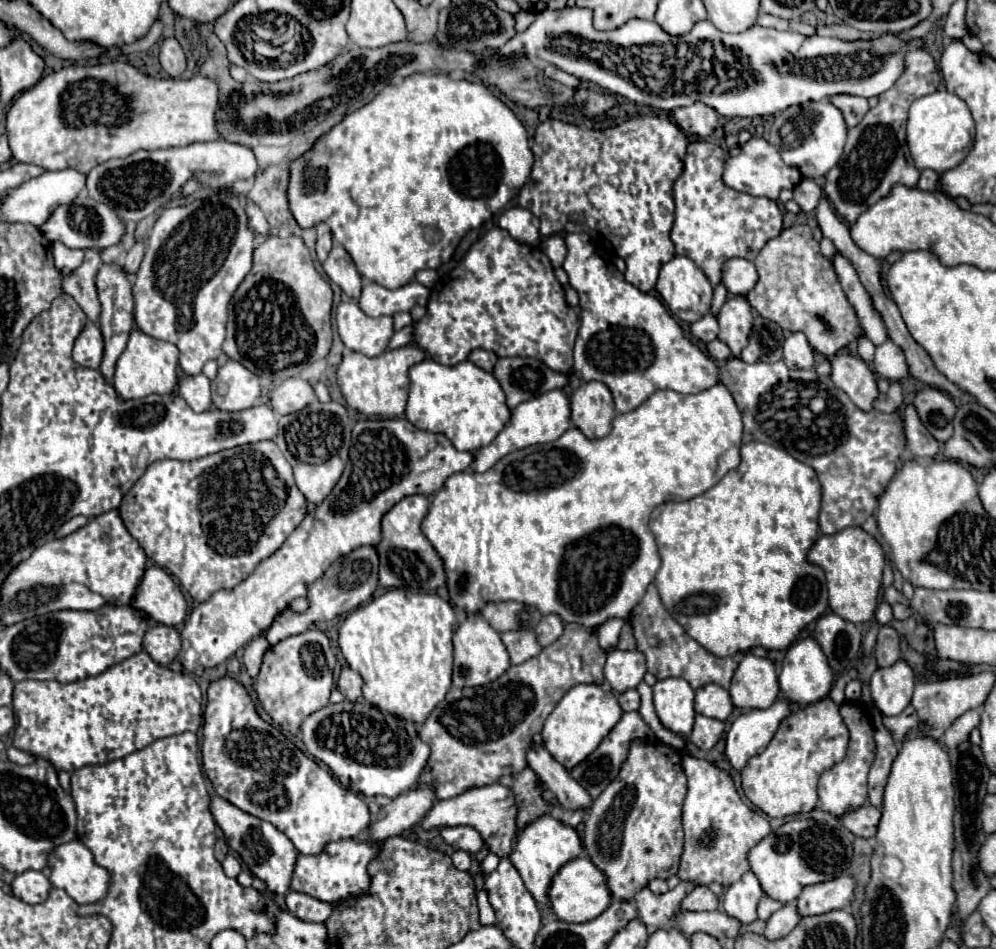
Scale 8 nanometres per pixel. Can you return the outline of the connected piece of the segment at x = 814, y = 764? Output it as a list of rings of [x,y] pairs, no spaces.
[[[829,697],[801,707],[785,717],[767,749],[749,759],[741,771],[745,797],[769,817],[809,813],[817,805],[817,781],[823,771],[845,757],[849,731],[839,715],[839,705]]]

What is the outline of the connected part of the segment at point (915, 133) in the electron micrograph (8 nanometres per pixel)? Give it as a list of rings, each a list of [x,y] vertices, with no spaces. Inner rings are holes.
[[[935,91],[925,95],[909,107],[907,119],[907,145],[913,157],[913,163],[919,171],[933,169],[937,173],[945,173],[957,167],[967,153],[973,149],[975,141],[975,123],[967,109],[967,105],[953,93]]]

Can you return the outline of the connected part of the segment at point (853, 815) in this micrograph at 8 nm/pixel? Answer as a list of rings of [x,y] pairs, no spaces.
[[[865,803],[857,809],[849,809],[847,813],[843,813],[839,817],[839,821],[845,829],[849,829],[857,837],[865,837],[865,839],[875,837],[879,819],[881,819],[881,811],[869,803]]]

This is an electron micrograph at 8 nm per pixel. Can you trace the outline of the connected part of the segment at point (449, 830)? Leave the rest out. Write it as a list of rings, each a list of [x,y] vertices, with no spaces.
[[[443,827],[441,837],[453,849],[463,849],[471,855],[475,855],[483,847],[483,839],[473,827]]]

